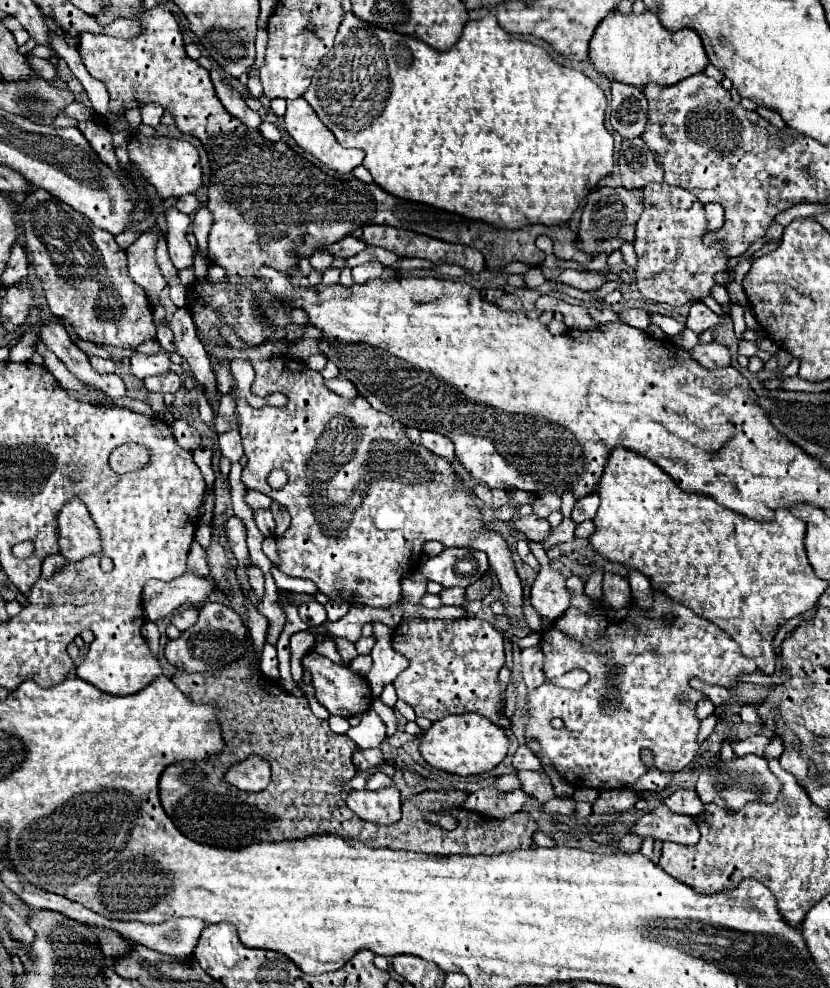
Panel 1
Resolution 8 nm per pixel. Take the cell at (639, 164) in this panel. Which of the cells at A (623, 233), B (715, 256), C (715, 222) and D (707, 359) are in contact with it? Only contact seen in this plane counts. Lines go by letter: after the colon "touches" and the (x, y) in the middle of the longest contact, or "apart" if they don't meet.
A: touches (631, 188)
B: touches (651, 182)
C: apart
D: apart

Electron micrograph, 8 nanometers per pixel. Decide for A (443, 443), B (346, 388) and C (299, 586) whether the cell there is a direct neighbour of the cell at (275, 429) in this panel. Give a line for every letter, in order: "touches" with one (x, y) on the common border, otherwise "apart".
A: touches (434, 453)
B: touches (337, 392)
C: touches (297, 577)

